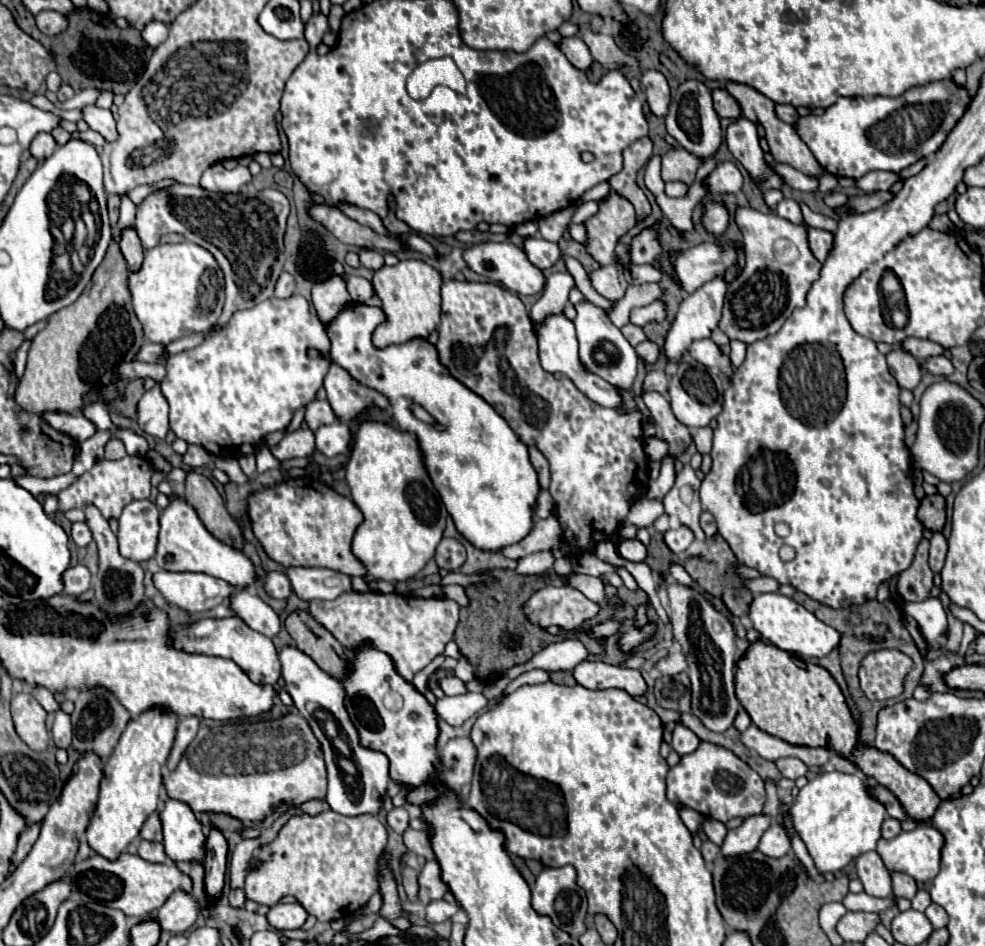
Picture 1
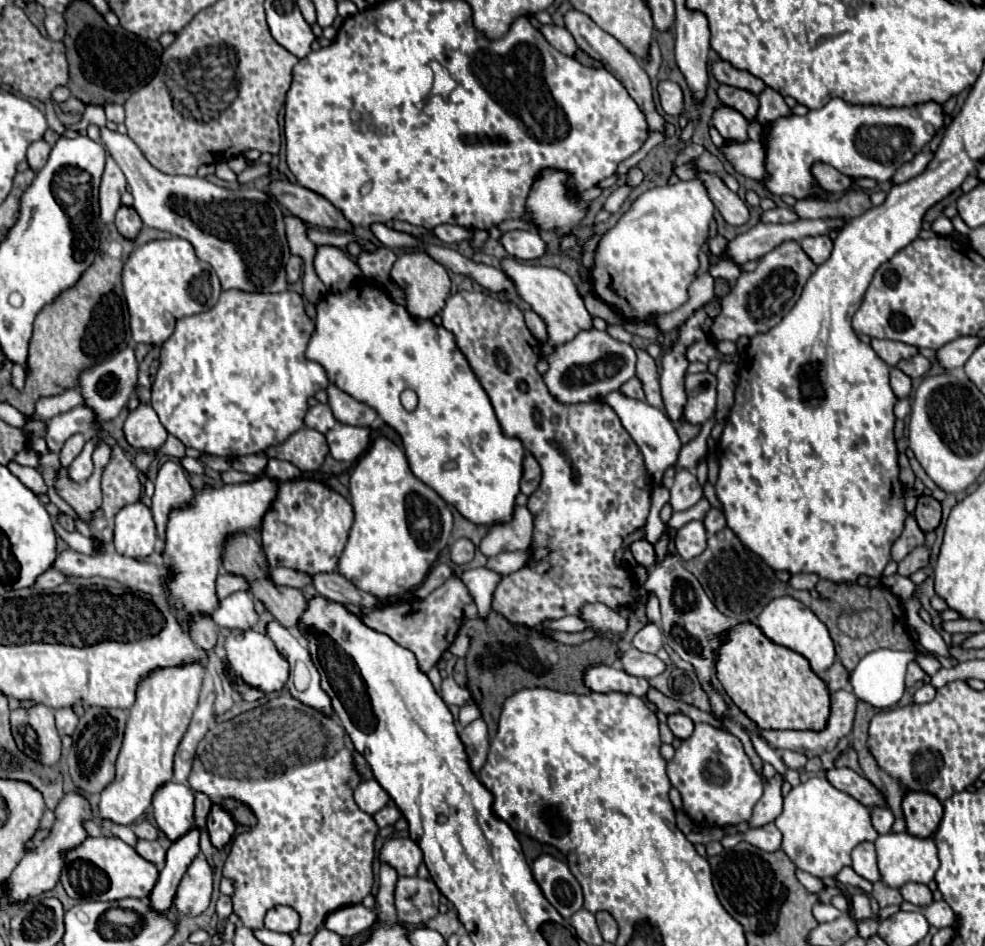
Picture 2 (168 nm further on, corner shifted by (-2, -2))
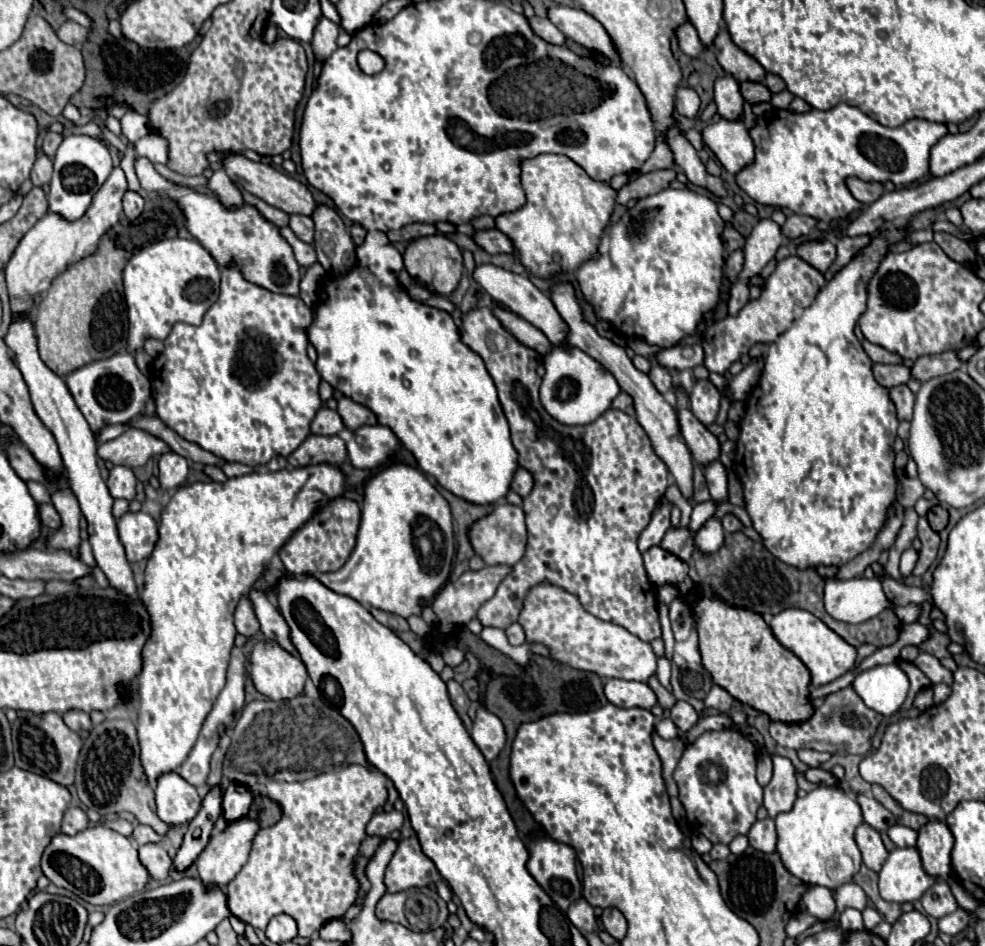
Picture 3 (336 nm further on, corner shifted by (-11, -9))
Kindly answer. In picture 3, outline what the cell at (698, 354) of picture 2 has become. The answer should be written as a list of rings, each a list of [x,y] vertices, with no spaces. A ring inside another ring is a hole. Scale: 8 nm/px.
[[[698,344],[674,346],[674,348],[666,348],[666,350],[658,350],[656,360],[660,366],[664,366],[668,370],[672,370],[672,368],[676,368],[676,370],[694,368],[694,366],[700,366],[704,362],[704,350]]]

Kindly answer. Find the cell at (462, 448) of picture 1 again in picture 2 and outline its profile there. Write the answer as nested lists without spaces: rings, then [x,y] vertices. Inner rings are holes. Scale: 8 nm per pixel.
[[[349,289],[339,295],[325,295],[317,303],[315,333],[307,345],[305,357],[321,363],[331,383],[357,401],[371,405],[379,417],[401,435],[415,477],[435,489],[465,519],[483,527],[509,523],[513,519],[515,499],[521,493],[523,443],[503,435],[485,389],[479,385],[447,329],[435,327],[431,321],[411,319],[405,307],[391,303],[383,289]],[[405,389],[413,389],[419,395],[415,413],[407,413],[401,407],[399,395]]]

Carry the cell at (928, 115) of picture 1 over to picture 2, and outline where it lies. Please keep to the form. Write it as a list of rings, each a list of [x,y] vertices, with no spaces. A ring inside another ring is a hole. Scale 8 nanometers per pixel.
[[[831,99],[827,105],[823,105],[821,109],[815,109],[815,111],[809,111],[807,115],[799,117],[799,115],[789,115],[789,117],[781,117],[777,119],[775,123],[771,123],[769,127],[769,133],[767,133],[767,143],[765,143],[765,151],[767,151],[767,173],[769,173],[769,179],[765,179],[765,185],[771,193],[775,195],[791,195],[795,199],[805,199],[807,195],[823,195],[821,189],[815,185],[813,177],[811,177],[811,165],[815,161],[823,161],[823,163],[829,163],[831,167],[835,167],[839,173],[843,175],[849,175],[849,177],[875,177],[879,183],[891,179],[891,175],[907,161],[913,159],[913,155],[917,155],[941,129],[943,129],[943,123],[945,123],[945,113],[943,113],[943,105],[937,103],[937,101],[927,101],[927,103],[919,103],[919,105],[911,105],[911,107],[883,107],[883,105],[851,105],[843,99]]]

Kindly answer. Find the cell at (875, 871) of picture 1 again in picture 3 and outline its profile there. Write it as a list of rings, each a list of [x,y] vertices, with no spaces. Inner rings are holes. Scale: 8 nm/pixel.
[[[860,824],[854,832],[854,840],[862,852],[862,860],[870,870],[880,870],[884,860],[888,858],[888,850],[882,844],[880,832],[876,832],[870,824]]]

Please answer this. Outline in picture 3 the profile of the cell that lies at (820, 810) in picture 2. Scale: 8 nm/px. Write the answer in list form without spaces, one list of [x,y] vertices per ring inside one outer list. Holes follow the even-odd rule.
[[[818,786],[816,790],[808,792],[804,798],[798,798],[788,812],[780,812],[776,820],[776,832],[778,832],[778,844],[776,852],[782,858],[784,868],[792,872],[792,876],[800,878],[806,884],[826,886],[826,888],[838,888],[860,870],[860,850],[854,842],[854,830],[862,824],[862,812],[856,800],[852,800],[848,794],[844,794],[840,788],[832,786]],[[840,856],[850,856],[854,868],[844,872],[836,872],[836,860]],[[834,860],[834,866],[830,866]],[[834,870],[834,874],[830,872]],[[842,878],[842,880],[840,880]]]

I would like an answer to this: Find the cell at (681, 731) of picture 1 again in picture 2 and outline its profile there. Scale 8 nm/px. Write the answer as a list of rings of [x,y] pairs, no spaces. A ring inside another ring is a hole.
[[[681,713],[669,715],[667,717],[667,725],[673,731],[673,735],[677,739],[681,739],[681,741],[685,741],[687,737],[691,737],[691,733],[693,733],[693,721],[687,715],[681,715]]]

